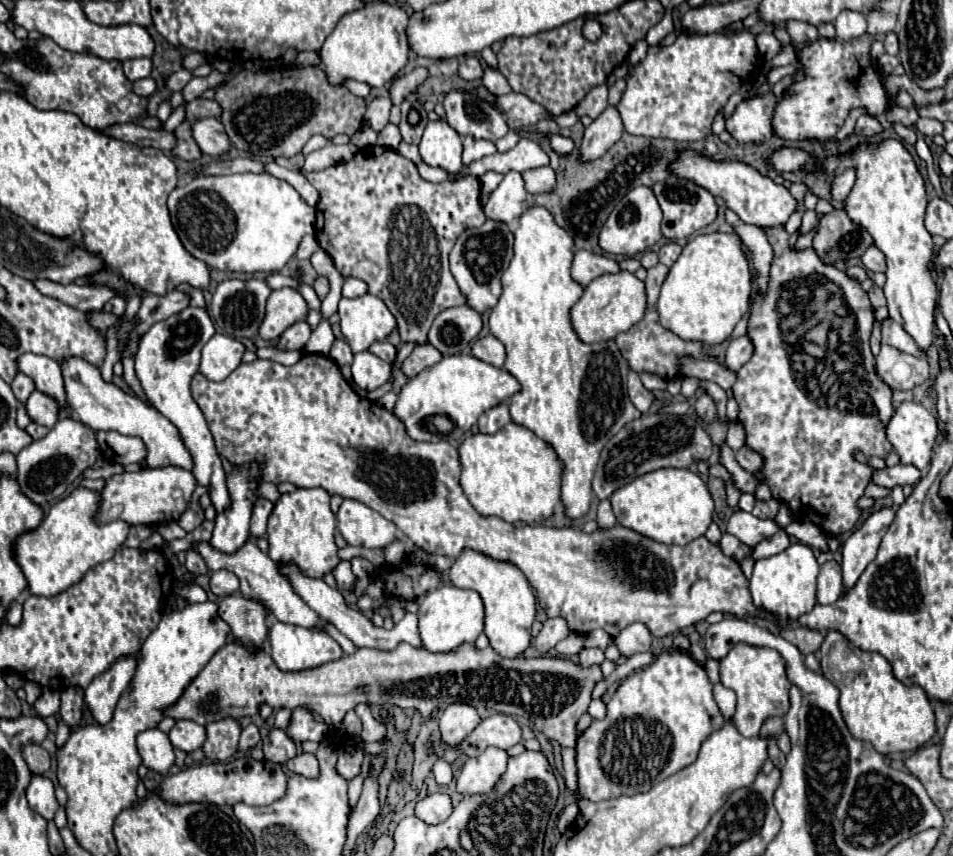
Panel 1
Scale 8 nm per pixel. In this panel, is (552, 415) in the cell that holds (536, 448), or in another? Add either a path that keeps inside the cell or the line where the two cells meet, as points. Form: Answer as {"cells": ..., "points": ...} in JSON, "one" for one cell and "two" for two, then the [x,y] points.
{"cells":"two","points":[[518,424],[533,432],[541,440],[552,444],[555,452],[557,452],[557,456],[562,460]]}

